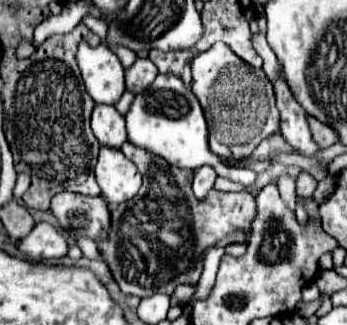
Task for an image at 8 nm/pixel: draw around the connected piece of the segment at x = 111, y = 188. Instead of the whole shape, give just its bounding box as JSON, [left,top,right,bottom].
[94,146,142,204]

